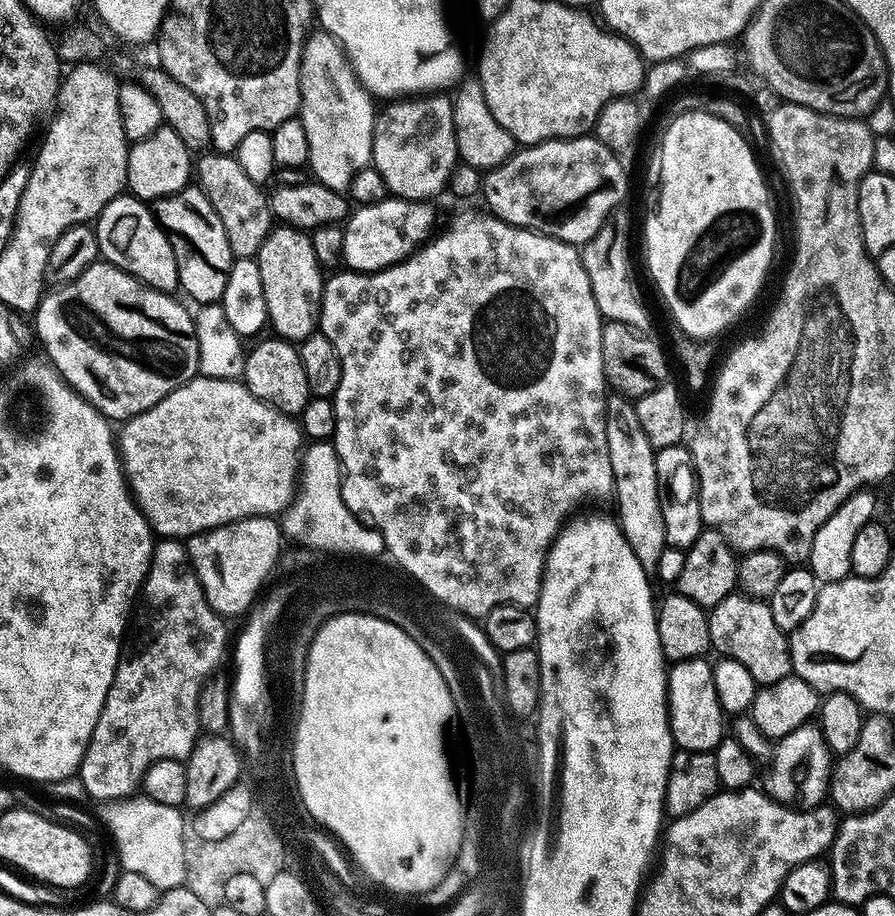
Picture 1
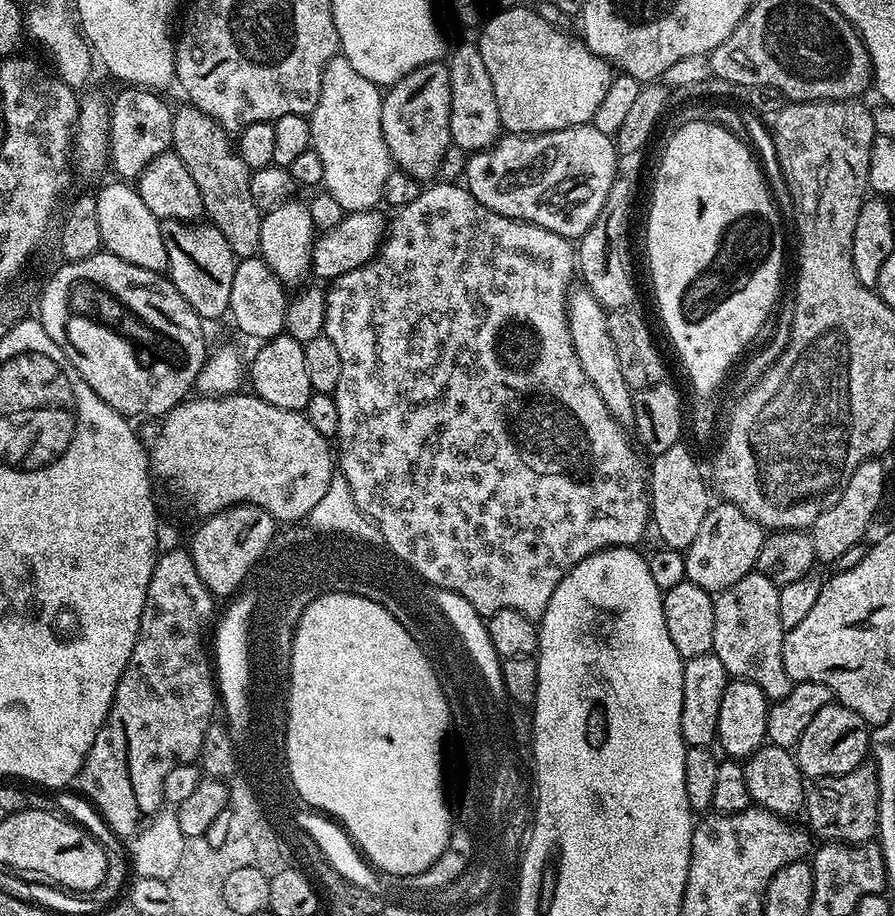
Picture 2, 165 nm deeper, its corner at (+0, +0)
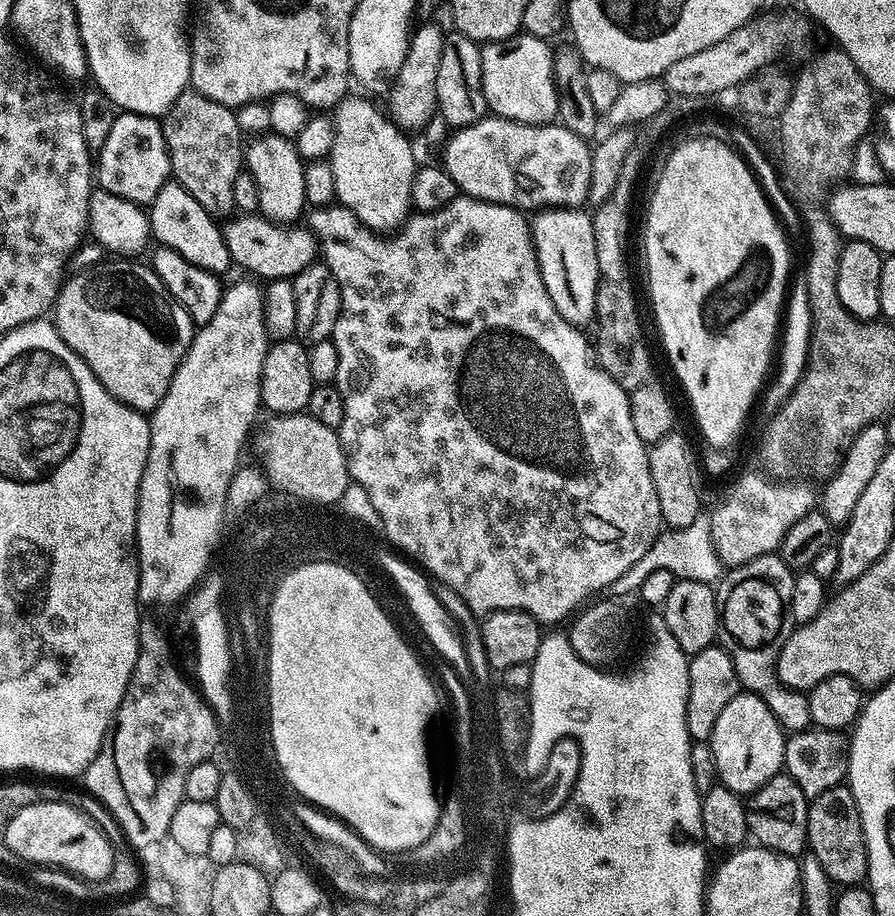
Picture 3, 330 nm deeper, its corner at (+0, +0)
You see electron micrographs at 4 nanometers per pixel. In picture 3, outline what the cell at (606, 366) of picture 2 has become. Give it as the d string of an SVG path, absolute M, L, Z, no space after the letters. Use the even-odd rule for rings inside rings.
M551 208L537 211L531 217L530 223L542 282L546 286L546 294L550 294L550 302L554 302L554 310L558 310L558 314L562 314L566 322L577 326L591 325L596 318L596 292L602 283L598 270L598 250L594 246L594 226L591 215L587 211L584 213L580 208Z

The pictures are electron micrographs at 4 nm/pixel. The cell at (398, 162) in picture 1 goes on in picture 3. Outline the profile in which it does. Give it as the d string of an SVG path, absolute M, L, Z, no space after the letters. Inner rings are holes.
M424 22L413 31L408 41L406 62L402 62L402 70L398 70L396 79L387 93L387 111L397 128L423 130L433 115L438 112L436 107L436 83L438 82L438 62L442 58L442 46L446 35L445 29L439 28L439 23ZM392 111L392 112L391 112Z

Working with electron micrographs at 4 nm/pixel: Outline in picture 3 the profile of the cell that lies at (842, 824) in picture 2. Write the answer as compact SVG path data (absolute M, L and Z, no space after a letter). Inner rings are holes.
M831 788L811 797L808 806L808 848L836 886L860 886L868 878L868 847L862 818L851 788Z

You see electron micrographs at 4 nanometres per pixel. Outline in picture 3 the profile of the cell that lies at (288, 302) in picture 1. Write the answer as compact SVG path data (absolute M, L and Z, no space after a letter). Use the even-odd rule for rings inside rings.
M261 134L246 148L246 168L258 186L258 212L275 224L295 225L306 209L305 161L301 160L295 143L287 136Z

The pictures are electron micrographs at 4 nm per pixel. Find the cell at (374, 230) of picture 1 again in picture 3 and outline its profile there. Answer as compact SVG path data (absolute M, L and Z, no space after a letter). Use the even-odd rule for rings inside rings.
M240 214L235 218L229 219L223 225L224 241L228 247L228 255L231 263L240 268L245 268L253 277L261 281L270 280L292 280L300 272L306 270L312 264L317 263L318 253L320 252L320 242L316 238L315 231L311 227L300 228L301 226L289 226L286 224L275 224L272 220L267 220L259 214Z

